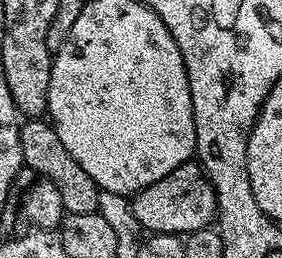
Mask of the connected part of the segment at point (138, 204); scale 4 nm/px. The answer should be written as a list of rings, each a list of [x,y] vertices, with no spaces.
[[[194,160],[180,164],[180,168],[156,180],[156,184],[133,195],[131,202],[134,202],[130,210],[134,213],[135,220],[150,234],[185,236],[209,227],[218,212],[218,201],[212,184],[203,174],[202,167]]]

